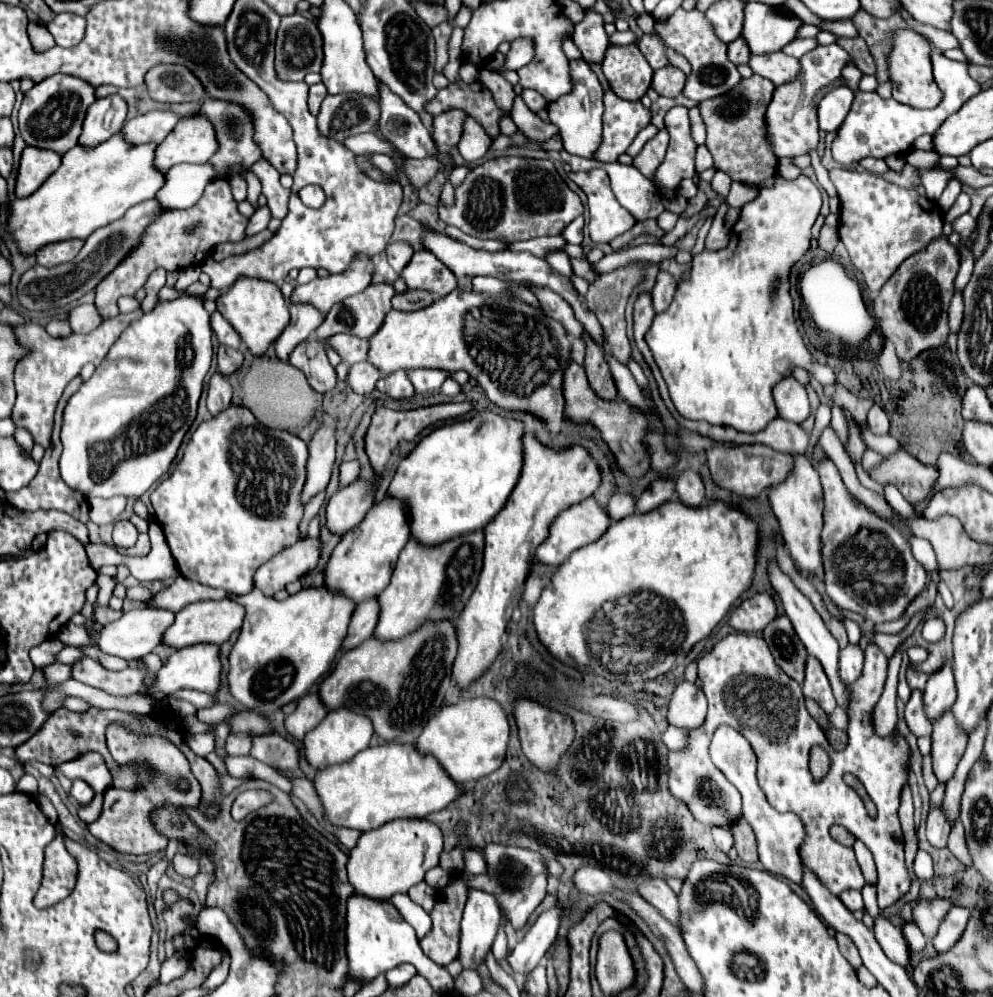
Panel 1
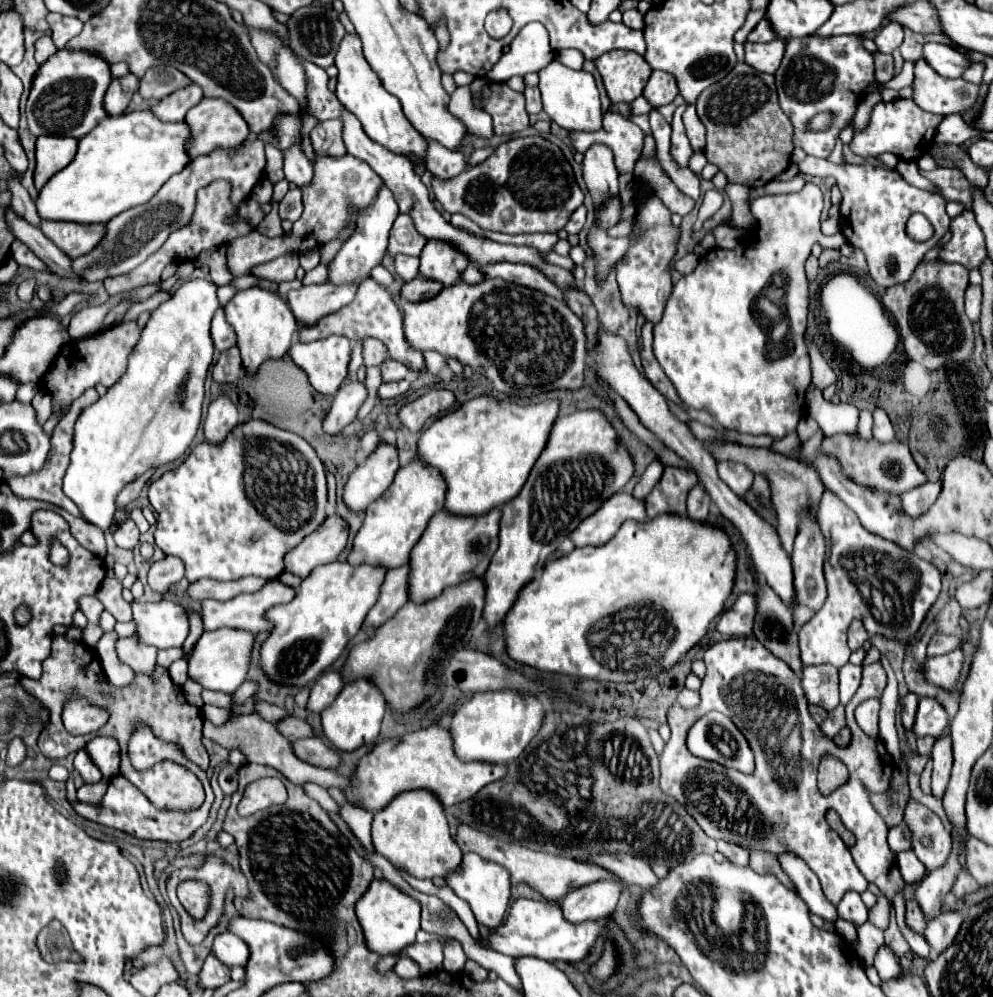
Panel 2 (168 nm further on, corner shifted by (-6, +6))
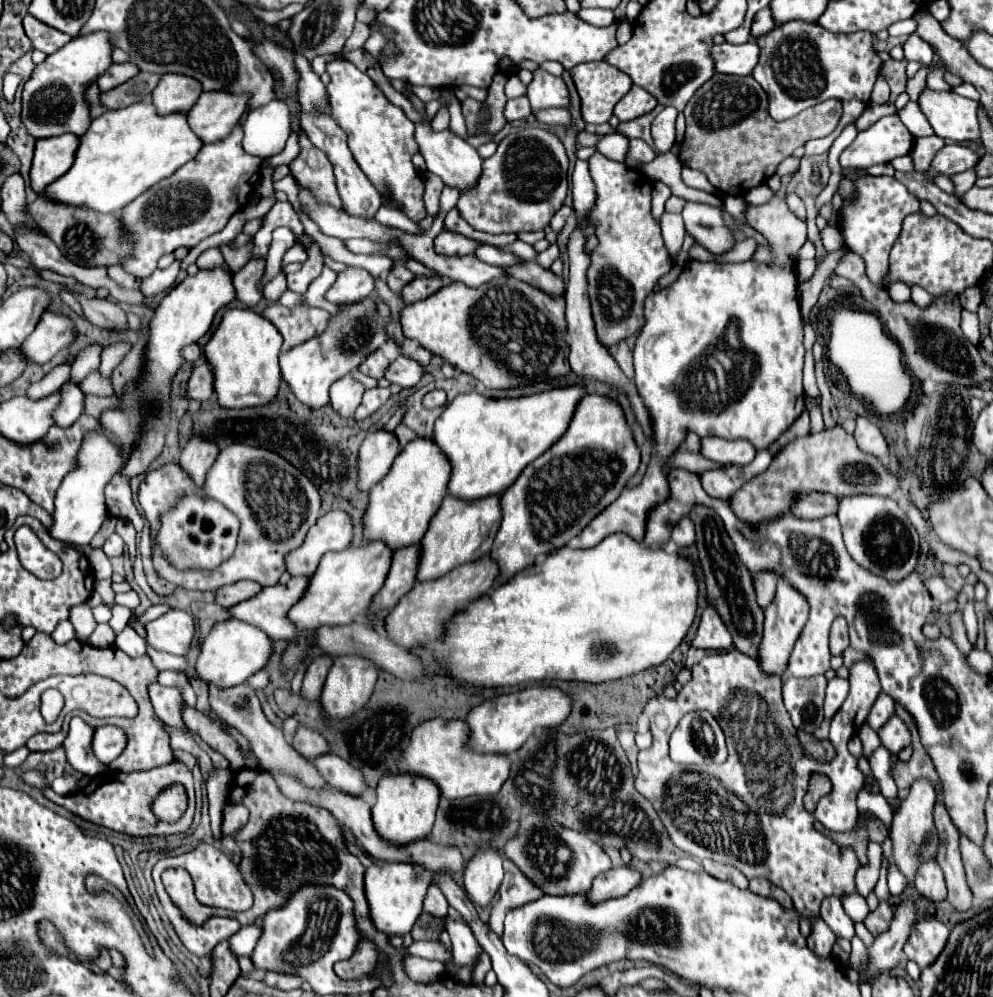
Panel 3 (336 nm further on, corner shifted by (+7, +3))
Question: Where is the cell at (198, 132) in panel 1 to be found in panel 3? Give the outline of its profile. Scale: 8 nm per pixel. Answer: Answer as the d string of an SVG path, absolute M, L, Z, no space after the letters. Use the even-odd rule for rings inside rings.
M211 91L201 93L199 101L189 109L189 127L203 143L213 143L227 137L233 125L247 111L247 93Z

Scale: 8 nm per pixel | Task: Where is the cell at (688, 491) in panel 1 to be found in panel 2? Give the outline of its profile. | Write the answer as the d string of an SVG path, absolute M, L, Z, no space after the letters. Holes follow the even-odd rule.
M696 484L690 492L688 492L688 516L692 520L708 520L708 514L710 514L710 498L708 498L708 492L704 490L702 484Z

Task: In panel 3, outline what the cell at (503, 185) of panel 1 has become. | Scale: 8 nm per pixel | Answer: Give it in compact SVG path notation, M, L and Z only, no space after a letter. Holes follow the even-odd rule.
M541 127L521 129L507 135L497 153L485 159L479 185L475 191L463 193L457 207L477 231L521 233L543 229L567 197L567 167L569 159L557 135Z

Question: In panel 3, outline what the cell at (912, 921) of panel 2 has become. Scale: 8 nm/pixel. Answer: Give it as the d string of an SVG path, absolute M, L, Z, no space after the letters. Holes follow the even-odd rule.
M881 901L879 907L875 911L871 911L867 917L865 917L865 927L871 931L871 935L879 935L883 931L887 931L889 923L891 923L891 917L893 917L893 911L891 911L891 905L887 901Z

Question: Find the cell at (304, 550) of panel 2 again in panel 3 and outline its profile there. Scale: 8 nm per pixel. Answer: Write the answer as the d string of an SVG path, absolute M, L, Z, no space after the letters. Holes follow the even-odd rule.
M331 511L317 519L317 523L309 529L303 547L295 549L287 557L287 571L297 575L311 577L321 561L321 557L329 551L343 551L353 541L353 521L345 511Z

